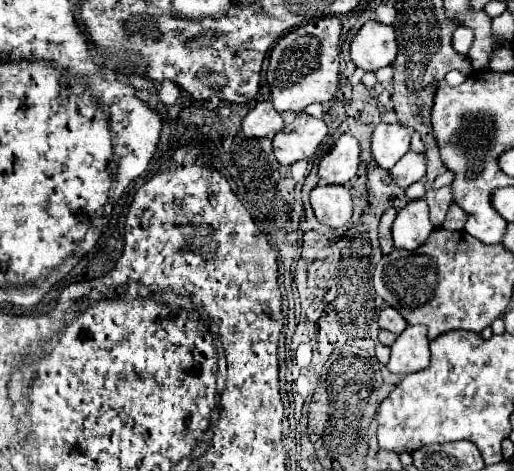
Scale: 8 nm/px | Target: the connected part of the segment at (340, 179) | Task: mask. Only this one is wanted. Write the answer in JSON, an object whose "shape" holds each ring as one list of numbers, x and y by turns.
{"shape":[[341,135,331,151,319,161,319,179,323,183,343,185,351,177,355,177,359,167,359,143,353,135]]}

